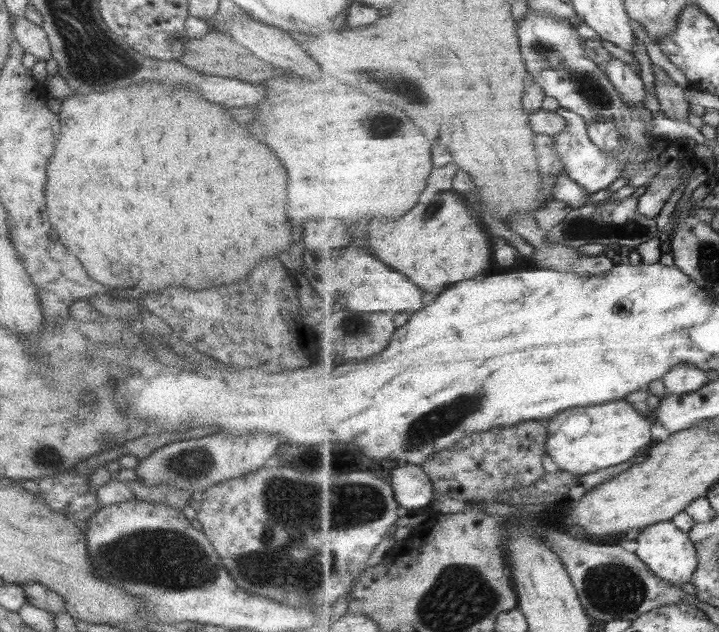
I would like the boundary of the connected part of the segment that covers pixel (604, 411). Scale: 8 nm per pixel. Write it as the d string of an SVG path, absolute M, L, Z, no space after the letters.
M626 399L562 411L548 422L548 454L560 470L587 475L630 462L654 442L654 421Z

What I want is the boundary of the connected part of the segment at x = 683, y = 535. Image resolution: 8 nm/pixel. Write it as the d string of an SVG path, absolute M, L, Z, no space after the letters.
M664 521L644 530L638 538L638 556L651 566L658 576L673 582L675 585L690 584L694 580L694 572L700 566L698 549L690 533L680 530L673 521Z

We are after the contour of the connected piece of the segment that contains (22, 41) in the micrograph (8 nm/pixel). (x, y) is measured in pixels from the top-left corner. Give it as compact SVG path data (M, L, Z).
M25 16L15 17L12 21L13 34L24 51L33 54L38 60L50 60L51 45L46 31Z

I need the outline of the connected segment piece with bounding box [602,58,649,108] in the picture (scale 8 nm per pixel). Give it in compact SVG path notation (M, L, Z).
M613 59L602 65L630 106L643 108L648 98L648 86L638 71L622 60Z

